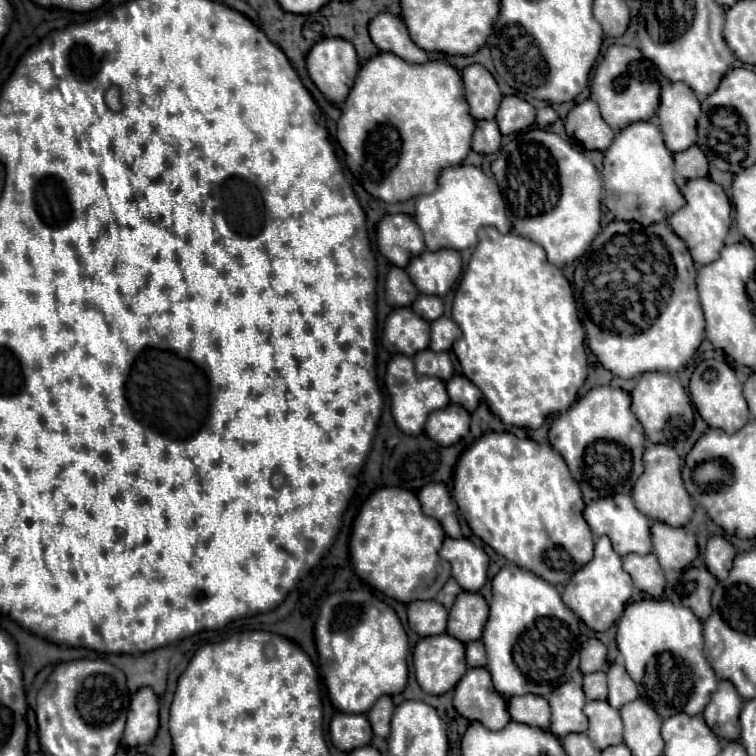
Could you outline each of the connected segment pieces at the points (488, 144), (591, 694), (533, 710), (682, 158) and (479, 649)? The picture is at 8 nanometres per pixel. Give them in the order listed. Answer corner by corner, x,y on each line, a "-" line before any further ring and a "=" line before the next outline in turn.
477,121
477,129
473,135
473,151
489,155
497,153
501,147
501,133
497,123
491,121
=
603,671
597,673
589,673
583,677
583,691
585,697
591,699
607,699
607,679
=
527,693
523,697
511,697
509,699
509,715
513,721
527,723
533,727
547,729
549,727
549,705
545,697
535,697
533,693
=
691,145
691,149
675,153
673,157
675,157
675,181
679,187
683,187
687,179
707,177
707,157
697,145
=
469,641
467,649
467,665
469,667
483,667
485,665
485,649
481,641

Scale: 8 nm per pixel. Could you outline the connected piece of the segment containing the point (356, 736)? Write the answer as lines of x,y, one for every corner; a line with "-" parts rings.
337,713
329,725
329,735
333,745
339,751
351,751
351,747
363,747
369,745
373,739
371,725
367,721
367,715
347,715

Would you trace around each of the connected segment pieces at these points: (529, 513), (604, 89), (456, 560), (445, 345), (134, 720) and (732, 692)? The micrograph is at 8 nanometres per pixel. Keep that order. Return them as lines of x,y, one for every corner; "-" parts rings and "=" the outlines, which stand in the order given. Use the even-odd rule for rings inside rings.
489,431
489,433
481,435
471,447
467,447
465,453
459,457
457,467
455,467
455,475
453,475
453,483
455,483
455,485
453,485
453,499
457,501
459,511
461,511
463,519
469,523
471,531
473,531
483,543
487,543
489,547
493,547
499,555
503,555
503,557
509,559
511,563
515,563
515,565
519,565
519,567
523,567
523,569
527,569
527,571
531,571
531,573
543,577
545,581
549,581
549,583
553,583
553,585
565,585
587,561
591,561
591,557
593,557
593,533
591,533
589,525
587,525
585,519
583,519
585,503
583,503
583,497
581,497
581,489
579,489
577,481
571,477
571,473
569,473
569,469
567,469
563,457
559,457
559,453
555,453
555,449
551,449
551,445
547,445
547,443
537,443
537,441
529,439
529,437
519,439
519,437
515,437
513,433
505,433
505,431
503,431
503,433
=
611,45
595,67
591,81
591,99
599,105
601,117
615,129
621,129
635,121
647,121
653,117
659,105
659,81
657,69
647,61
637,47
=
447,537
439,555
451,563
451,575
463,591
479,591
485,585
489,557
483,547
477,547
465,537
=
439,317
439,321
431,323
431,351
447,351
451,349
453,341
461,337
459,325
449,317
=
141,687
127,711
127,727
123,733
123,743
127,747
139,747
153,741
159,729
159,699
151,687
=
719,681
719,689
711,695
707,709
703,711
703,719
711,725
711,731
719,739
737,741
739,739
739,711
743,707
743,699
731,681

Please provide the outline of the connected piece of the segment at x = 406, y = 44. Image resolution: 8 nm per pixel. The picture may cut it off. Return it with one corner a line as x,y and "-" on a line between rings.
391,13
375,15
369,23
369,35
379,51
395,53
409,63
425,63
429,59
429,55
411,41
403,19

